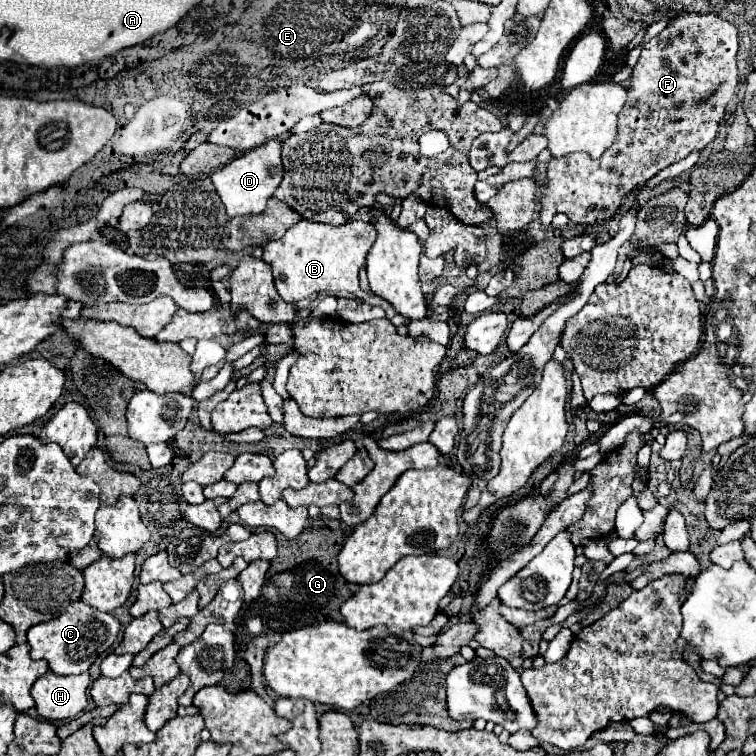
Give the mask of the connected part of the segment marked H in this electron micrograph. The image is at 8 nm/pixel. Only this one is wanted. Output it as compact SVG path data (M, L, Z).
M49 670L41 678L37 678L31 690L37 714L45 720L75 718L87 706L89 684L89 672L75 676L59 676Z

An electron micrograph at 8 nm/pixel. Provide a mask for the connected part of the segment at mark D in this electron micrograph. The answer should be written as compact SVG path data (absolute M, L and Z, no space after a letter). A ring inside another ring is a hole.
M269 140L263 146L257 146L255 150L249 150L247 154L235 158L227 166L215 170L211 174L211 182L215 184L225 208L227 216L245 216L245 214L255 214L263 212L267 206L267 200L273 196L275 188L283 180L283 162L281 162L281 142Z

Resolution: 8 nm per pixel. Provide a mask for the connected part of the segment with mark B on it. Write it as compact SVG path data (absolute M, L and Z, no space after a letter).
M301 220L291 226L279 240L273 240L265 246L263 260L271 264L275 286L279 296L285 302L301 302L311 294L355 294L357 298L369 302L371 306L389 308L386 300L381 302L381 297L369 296L359 288L359 270L365 264L365 254L375 242L375 228L371 222L363 220L349 220L341 226Z

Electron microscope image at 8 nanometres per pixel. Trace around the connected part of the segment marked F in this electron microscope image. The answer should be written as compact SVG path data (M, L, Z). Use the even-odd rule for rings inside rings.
M681 14L673 18L659 36L651 38L645 44L633 68L629 96L619 114L619 126L617 126L619 132L613 146L599 160L583 156L583 152L551 158L547 166L549 182L543 190L543 200L541 200L541 224L549 226L557 212L567 214L569 220L575 224L589 226L593 222L605 222L613 218L623 198L631 190L643 186L659 170L663 170L673 162L683 160L693 150L705 148L717 136L717 126L721 122L723 110L731 100L731 96L735 94L739 82L735 54L737 54L737 28L731 22L723 20L721 16Z

